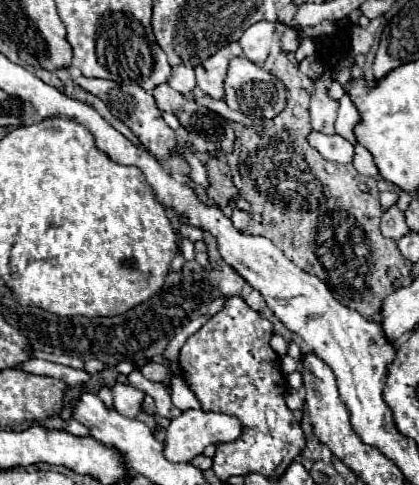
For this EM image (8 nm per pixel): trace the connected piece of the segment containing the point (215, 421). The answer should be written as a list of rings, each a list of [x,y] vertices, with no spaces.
[[[202,409],[198,411],[184,411],[180,417],[172,419],[168,429],[166,429],[166,439],[164,439],[164,457],[174,463],[182,461],[192,461],[196,455],[204,451],[208,443],[222,443],[222,441],[234,441],[238,439],[242,427],[236,417],[224,415],[224,413],[204,413]]]

